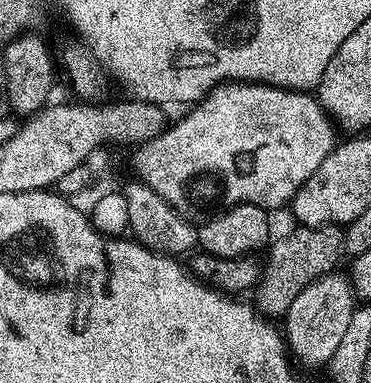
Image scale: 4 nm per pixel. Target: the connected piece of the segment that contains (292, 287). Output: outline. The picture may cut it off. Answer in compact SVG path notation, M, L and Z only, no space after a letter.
M300 226L299 231L295 231L292 235L287 235L275 248L271 251L267 263L262 268L259 277L259 286L254 292L255 300L253 306L260 315L264 317L275 317L271 315L286 316L287 310L293 305L293 301L297 301L299 294L307 288L310 283L317 281L322 275L330 275L336 270L335 262L341 256L341 235L338 230L324 229L323 227L304 227Z

